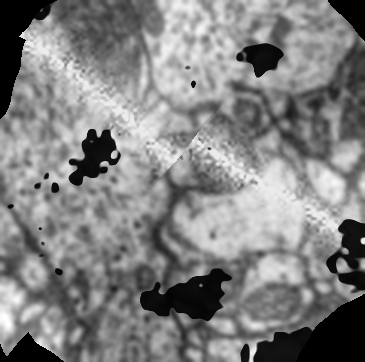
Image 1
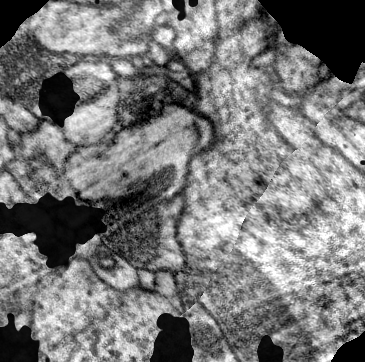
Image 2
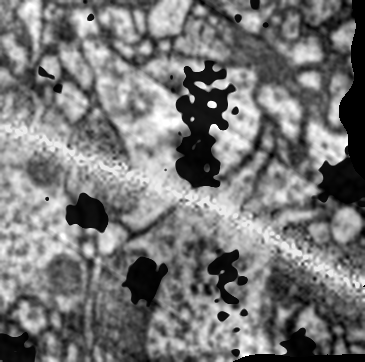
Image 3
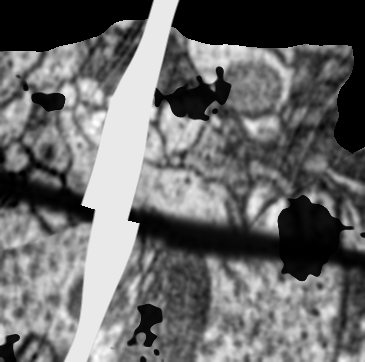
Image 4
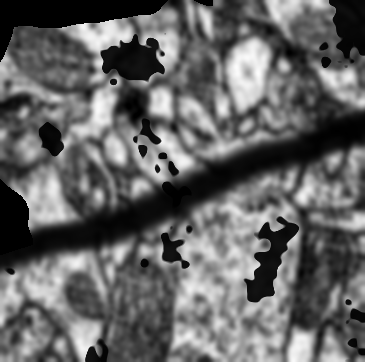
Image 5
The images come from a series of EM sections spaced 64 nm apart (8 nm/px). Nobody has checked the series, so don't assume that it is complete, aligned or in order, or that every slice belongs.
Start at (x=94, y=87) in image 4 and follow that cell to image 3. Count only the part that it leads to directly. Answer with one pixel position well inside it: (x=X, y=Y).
(x=117, y=22)

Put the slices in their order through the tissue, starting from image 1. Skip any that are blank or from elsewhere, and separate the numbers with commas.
1, 2, 4, 5, 3

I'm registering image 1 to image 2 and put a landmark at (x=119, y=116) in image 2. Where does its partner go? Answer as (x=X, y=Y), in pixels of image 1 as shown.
(x=241, y=274)

